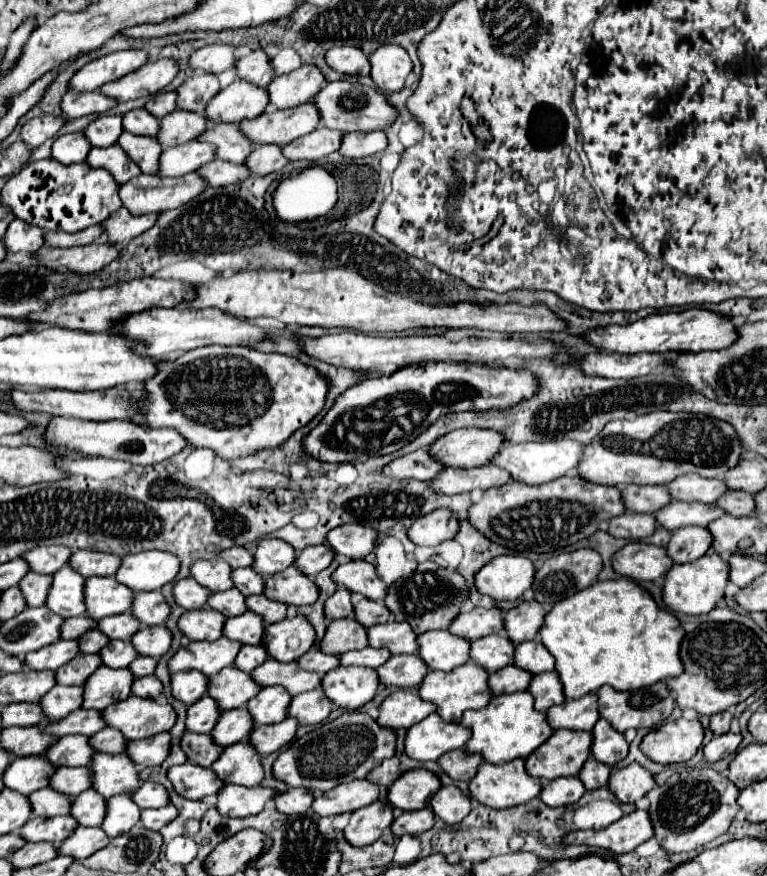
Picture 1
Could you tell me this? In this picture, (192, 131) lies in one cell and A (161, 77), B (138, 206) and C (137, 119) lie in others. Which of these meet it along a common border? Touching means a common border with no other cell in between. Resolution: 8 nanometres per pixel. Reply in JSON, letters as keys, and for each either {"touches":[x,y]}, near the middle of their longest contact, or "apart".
{"A":"apart","B":"apart","C":{"touches":[158,129]}}

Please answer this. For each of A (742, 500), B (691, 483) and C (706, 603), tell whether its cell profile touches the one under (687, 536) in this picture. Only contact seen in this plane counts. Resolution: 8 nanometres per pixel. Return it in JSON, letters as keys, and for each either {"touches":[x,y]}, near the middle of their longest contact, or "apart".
{"A":"apart","B":"apart","C":{"touches":[690,561]}}

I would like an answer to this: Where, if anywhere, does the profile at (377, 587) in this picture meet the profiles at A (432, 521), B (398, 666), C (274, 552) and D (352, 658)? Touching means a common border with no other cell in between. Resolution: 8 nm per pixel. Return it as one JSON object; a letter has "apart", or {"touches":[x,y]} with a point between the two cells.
{"A":"apart","B":"apart","C":"apart","D":"apart"}

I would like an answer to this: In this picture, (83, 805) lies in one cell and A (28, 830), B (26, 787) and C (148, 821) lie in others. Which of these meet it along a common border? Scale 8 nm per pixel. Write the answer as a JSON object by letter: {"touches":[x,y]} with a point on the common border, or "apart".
{"A":{"touches":[73,818]},"B":"apart","C":"apart"}

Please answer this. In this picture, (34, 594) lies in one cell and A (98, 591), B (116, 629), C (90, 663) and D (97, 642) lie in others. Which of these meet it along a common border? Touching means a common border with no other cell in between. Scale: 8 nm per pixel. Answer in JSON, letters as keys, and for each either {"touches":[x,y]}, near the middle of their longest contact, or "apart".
{"A":"apart","B":"apart","C":"apart","D":"apart"}

